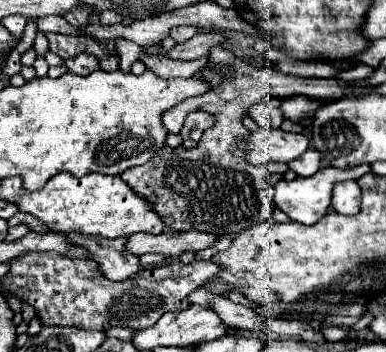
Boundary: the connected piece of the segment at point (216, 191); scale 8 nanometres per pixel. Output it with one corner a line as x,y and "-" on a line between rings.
213,47
209,53
213,63
231,63
235,67
235,75
231,79
223,77
221,87
207,91
201,97
185,99
167,113
163,113
163,123
171,133
179,133
187,113
201,110
215,113
217,123
204,131
195,149
187,147
163,147
151,161
139,167
131,167
121,173
121,179
129,183
129,187
151,203
151,207
159,213
165,225
175,231
205,231
223,235
237,235
243,229
249,229
255,223
267,221
273,211
273,185
283,177
287,167
283,163
273,165
250,165
241,149
241,141
249,137
249,129
241,123
247,107
261,103
267,95
287,97
289,93
305,93
321,99
343,97
347,89
345,83
335,79
305,79
285,73
273,73
269,69
257,69
247,65
245,61
235,59
235,55
225,47

